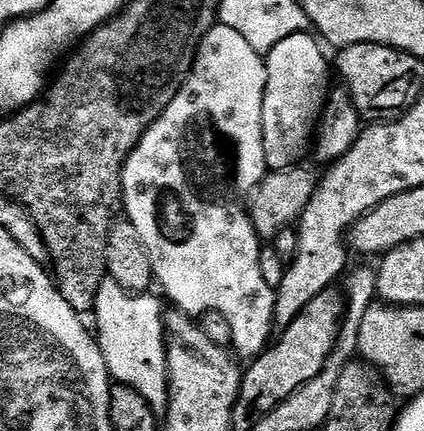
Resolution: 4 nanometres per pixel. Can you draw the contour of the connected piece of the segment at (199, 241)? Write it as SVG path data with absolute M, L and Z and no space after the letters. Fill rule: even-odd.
M217 25L208 30L204 35L204 40L200 42L200 46L196 49L196 61L192 65L192 72L188 74L188 78L184 80L184 86L170 101L170 105L156 118L155 123L151 123L148 132L140 139L139 145L128 155L128 160L124 163L122 170L122 211L126 214L127 222L134 225L134 229L138 229L138 237L142 241L142 245L148 251L148 256L152 262L152 274L155 282L160 283L160 287L173 299L175 306L183 311L185 315L193 317L201 317L207 311L217 311L222 318L228 322L228 331L232 334L231 346L236 346L235 354L248 355L247 357L255 357L264 352L269 346L270 340L273 338L274 320L276 318L276 292L270 286L266 285L266 280L262 278L262 269L260 268L260 249L262 240L257 235L252 219L248 216L245 204L236 203L236 199L247 196L255 191L259 183L264 180L268 162L264 156L264 94L266 93L266 85L268 84L268 68L265 60L262 58L261 52L250 49L250 41L246 41L246 37L242 37L242 33L238 33L232 27L227 25ZM173 191L176 194L178 202L184 206L186 214L192 218L192 232L179 243L176 239L164 235L164 231L160 228L160 219L156 216L156 206L160 203L160 192Z

